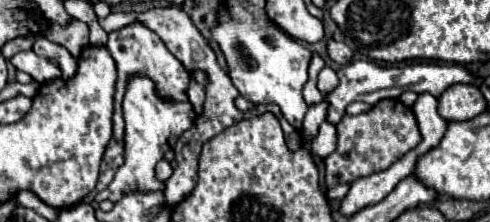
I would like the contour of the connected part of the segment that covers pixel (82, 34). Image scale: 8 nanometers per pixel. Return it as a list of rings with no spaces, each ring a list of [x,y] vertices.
[[[70,18],[70,22],[66,26],[58,26],[52,24],[48,28],[48,40],[62,44],[64,48],[70,50],[70,54],[74,58],[78,58],[78,54],[82,52],[82,48],[88,44],[88,24],[76,18]]]

